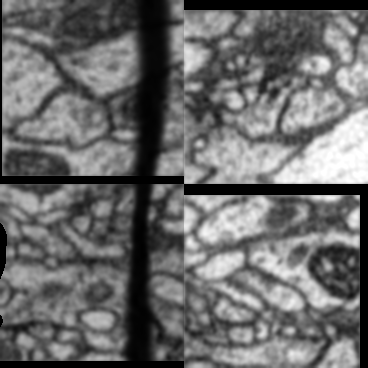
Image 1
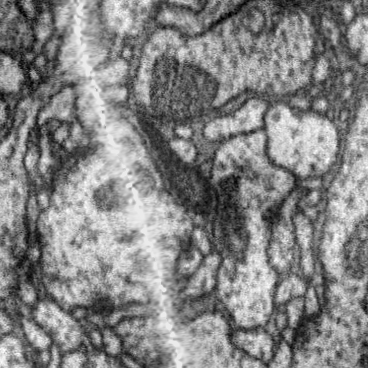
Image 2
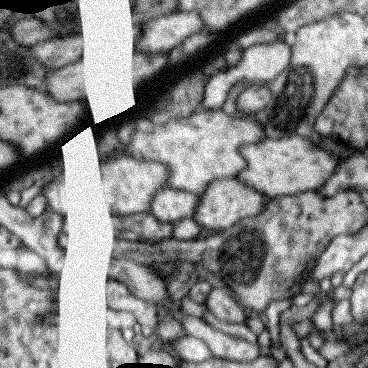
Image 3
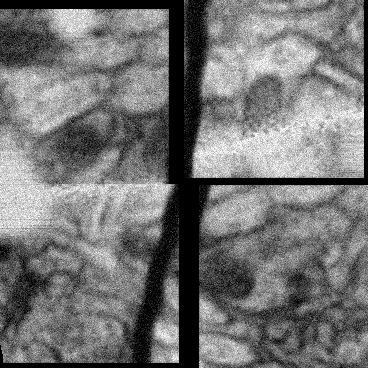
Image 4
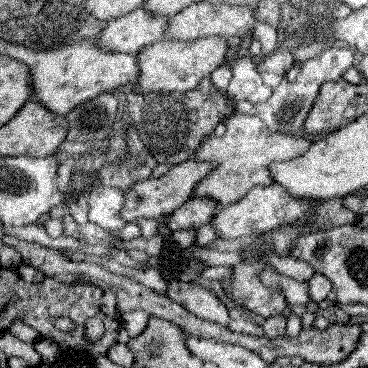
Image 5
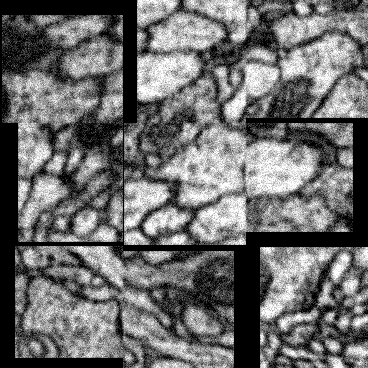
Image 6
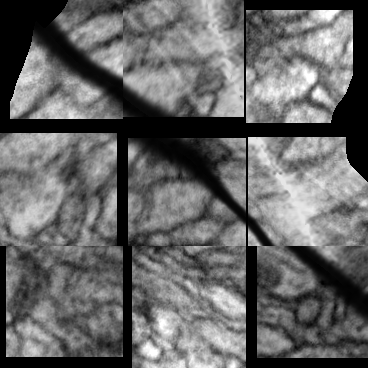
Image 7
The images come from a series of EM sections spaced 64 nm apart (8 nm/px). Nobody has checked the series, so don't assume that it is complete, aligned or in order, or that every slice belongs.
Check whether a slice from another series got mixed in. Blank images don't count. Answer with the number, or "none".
2

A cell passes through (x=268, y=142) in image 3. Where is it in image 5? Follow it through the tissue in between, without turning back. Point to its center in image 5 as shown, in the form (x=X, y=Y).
(x=348, y=162)

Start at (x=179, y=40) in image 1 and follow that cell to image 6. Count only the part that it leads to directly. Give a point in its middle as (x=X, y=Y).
(x=149, y=79)

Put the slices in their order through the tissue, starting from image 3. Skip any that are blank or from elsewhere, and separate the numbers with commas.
3, 6, 4, 7, 5, 1

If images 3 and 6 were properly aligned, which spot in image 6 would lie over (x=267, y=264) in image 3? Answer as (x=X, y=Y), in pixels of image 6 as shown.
(x=272, y=281)

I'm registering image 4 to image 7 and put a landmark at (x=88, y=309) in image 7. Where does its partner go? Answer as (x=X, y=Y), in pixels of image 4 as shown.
(x=82, y=321)

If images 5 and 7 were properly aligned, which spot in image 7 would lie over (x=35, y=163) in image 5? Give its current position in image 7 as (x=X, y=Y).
(x=48, y=165)

